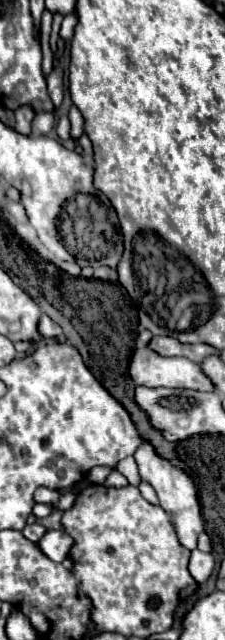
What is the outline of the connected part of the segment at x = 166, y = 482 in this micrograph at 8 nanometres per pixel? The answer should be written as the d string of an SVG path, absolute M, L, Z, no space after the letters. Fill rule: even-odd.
M143 443L137 449L135 461L137 461L137 467L139 467L141 479L153 485L153 489L155 489L159 501L161 501L161 507L171 515L169 521L175 527L179 543L187 549L195 549L197 547L197 535L203 531L203 517L201 517L199 501L197 501L197 491L195 491L193 481L189 479L189 475L179 465L173 465L171 461L161 459L149 443Z

